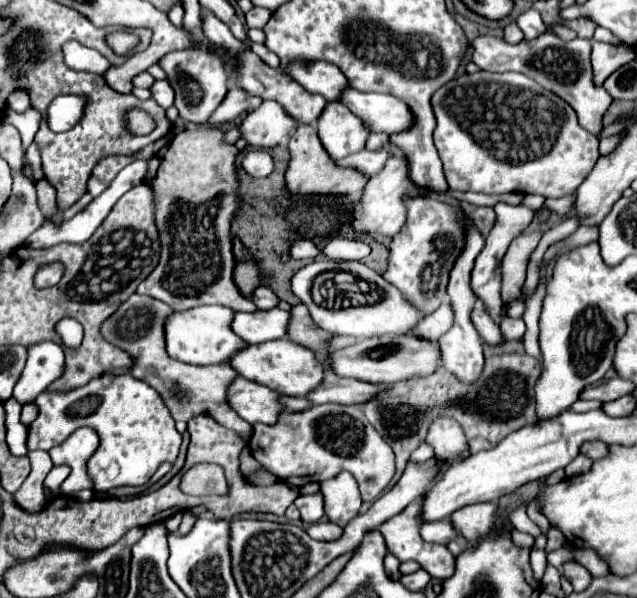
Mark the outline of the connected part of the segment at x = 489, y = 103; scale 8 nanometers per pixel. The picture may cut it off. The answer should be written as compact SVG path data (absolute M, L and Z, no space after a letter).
M480 71L474 75L462 75L456 77L454 81L446 83L444 89L438 89L438 93L434 93L434 113L436 113L436 129L434 129L434 143L436 149L440 153L440 159L444 163L444 175L446 181L450 185L450 189L454 191L474 191L474 193L538 193L538 195L546 195L546 197L562 197L562 195L570 195L578 189L578 185L586 179L586 175L592 171L592 167L596 165L598 155L598 137L588 133L586 129L582 129L578 125L576 113L574 109L564 103L558 95L548 93L546 89L542 89L536 81L532 81L530 77L522 75L522 73L490 73L490 71Z

